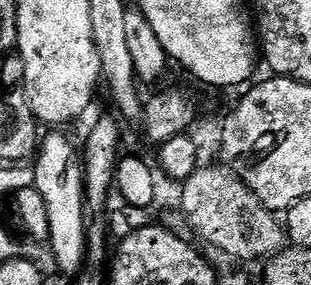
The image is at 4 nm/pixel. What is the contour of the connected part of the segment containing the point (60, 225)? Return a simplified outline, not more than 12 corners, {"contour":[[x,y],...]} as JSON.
{"contour":[[44,134],[33,186],[45,197],[57,262],[84,265],[81,155]]}

